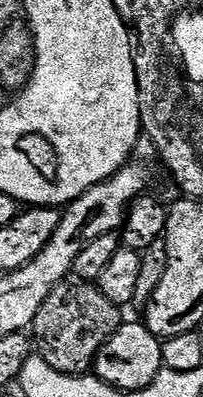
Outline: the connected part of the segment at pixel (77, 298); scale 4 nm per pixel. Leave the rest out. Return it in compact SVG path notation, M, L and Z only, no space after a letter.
M78 278L64 280L53 290L53 294L49 294L49 298L45 298L45 302L41 302L41 310L37 310L33 340L38 355L49 362L53 370L64 372L66 376L90 373L105 342L109 342L109 338L113 338L113 334L117 334L124 324L123 312L120 305L109 302L109 298L101 294L98 283Z

